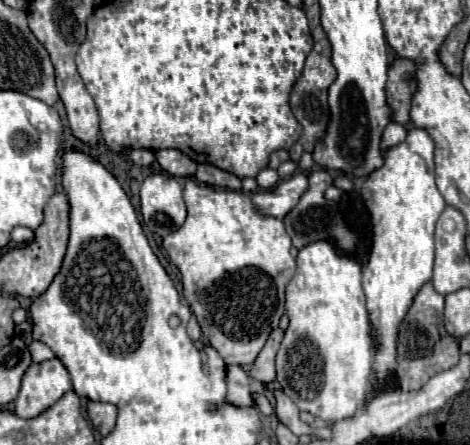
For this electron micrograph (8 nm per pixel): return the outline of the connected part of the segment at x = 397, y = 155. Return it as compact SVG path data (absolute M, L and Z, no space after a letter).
M412 128L402 144L386 150L384 166L364 180L362 198L372 224L372 250L368 264L362 270L368 318L378 344L372 374L378 382L384 382L396 370L400 324L412 306L416 292L432 278L434 224L446 208L446 202L436 188L432 138L424 130Z

